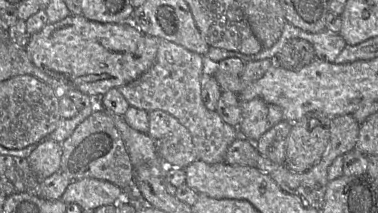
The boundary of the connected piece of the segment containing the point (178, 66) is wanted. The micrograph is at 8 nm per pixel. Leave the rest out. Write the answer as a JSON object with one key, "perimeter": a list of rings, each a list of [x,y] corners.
{"perimeter":[[[161,39],[152,66],[132,82],[118,88],[130,106],[147,112],[161,110],[175,117],[191,134],[192,142],[198,158],[208,164],[225,163],[227,148],[240,137],[239,129],[225,123],[216,111],[206,108],[201,98],[201,88],[204,76],[212,66],[205,56],[192,52],[176,43]]]}

